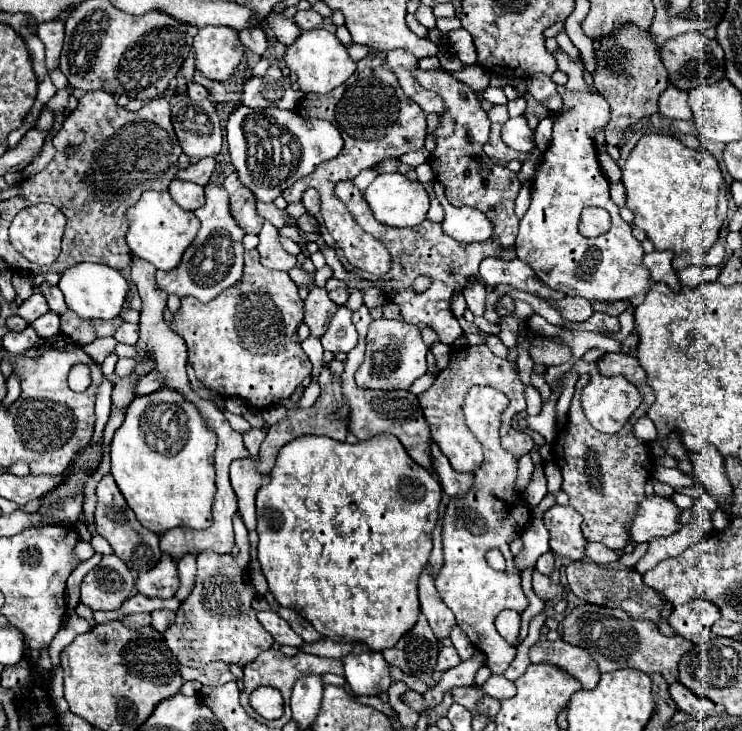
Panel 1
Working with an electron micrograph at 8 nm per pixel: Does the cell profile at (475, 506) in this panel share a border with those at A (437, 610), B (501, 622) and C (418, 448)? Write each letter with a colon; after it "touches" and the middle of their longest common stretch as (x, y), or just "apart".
A: touches (444, 602)
B: touches (498, 631)
C: apart

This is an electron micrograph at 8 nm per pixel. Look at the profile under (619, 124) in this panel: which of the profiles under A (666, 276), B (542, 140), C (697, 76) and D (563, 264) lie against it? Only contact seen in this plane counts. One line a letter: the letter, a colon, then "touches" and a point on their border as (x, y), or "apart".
A: apart
B: apart
C: touches (664, 65)
D: touches (609, 106)

